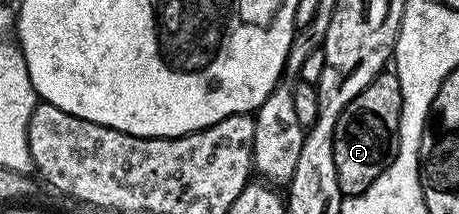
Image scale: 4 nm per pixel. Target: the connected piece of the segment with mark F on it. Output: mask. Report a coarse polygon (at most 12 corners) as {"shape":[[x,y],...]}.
{"shape":[[387,69],[340,113],[343,196],[363,195],[398,152],[400,81]]}

